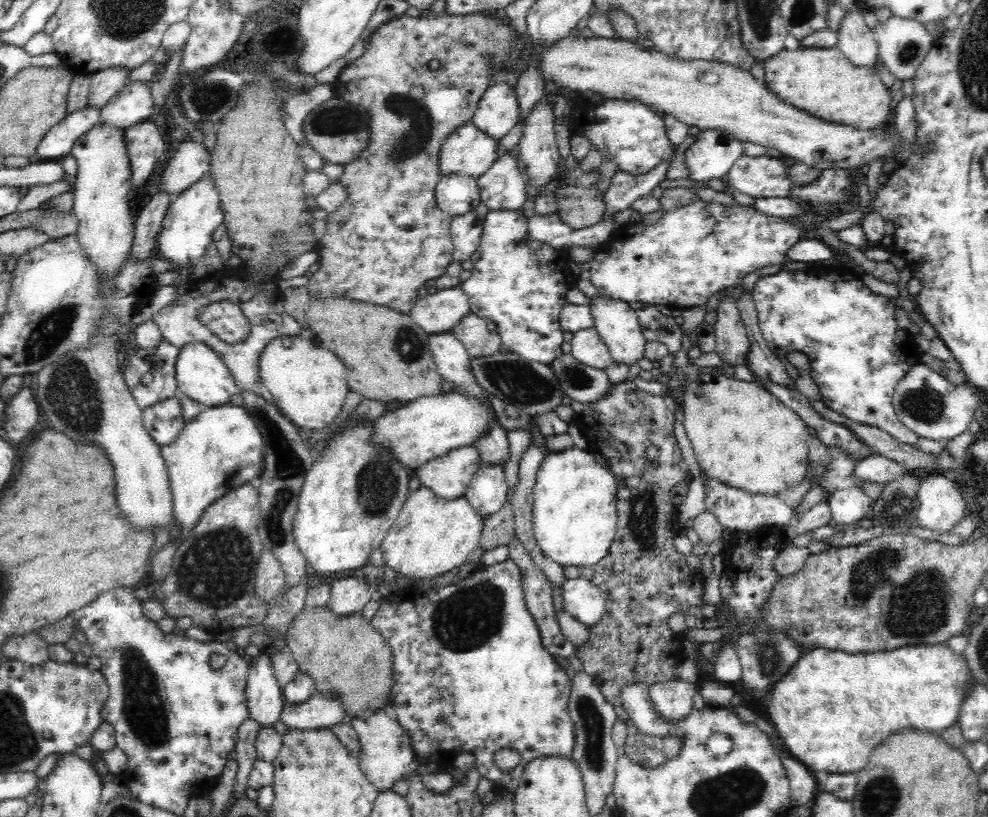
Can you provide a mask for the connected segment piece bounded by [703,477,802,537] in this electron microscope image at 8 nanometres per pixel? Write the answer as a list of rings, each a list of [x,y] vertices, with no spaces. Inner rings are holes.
[[[706,477],[703,480],[706,493],[706,511],[714,514],[718,523],[724,529],[730,530],[730,537],[742,535],[744,532],[754,531],[762,526],[784,528],[794,526],[802,514],[794,514],[794,508],[788,507],[782,499],[776,496],[749,495],[747,492],[732,488]]]

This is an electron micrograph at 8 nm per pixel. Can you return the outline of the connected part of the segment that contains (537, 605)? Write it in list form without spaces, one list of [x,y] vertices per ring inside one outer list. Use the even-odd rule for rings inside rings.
[[[516,534],[508,542],[507,546],[510,551],[509,559],[519,565],[523,571],[523,592],[525,605],[538,625],[544,649],[554,658],[562,657],[569,660],[571,657],[576,657],[575,647],[562,634],[560,625],[557,621],[557,613],[554,610],[554,604],[552,603],[553,585],[546,579],[543,572],[532,562],[528,552],[524,549],[524,545],[516,539]]]

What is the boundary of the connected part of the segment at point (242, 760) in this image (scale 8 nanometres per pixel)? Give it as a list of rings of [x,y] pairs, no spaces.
[[[250,718],[239,726],[235,746],[238,770],[234,780],[234,788],[232,788],[237,798],[236,801],[240,800],[240,797],[243,797],[248,789],[248,775],[252,770],[253,764],[257,761],[256,738],[261,728],[262,724],[258,724],[258,722]]]

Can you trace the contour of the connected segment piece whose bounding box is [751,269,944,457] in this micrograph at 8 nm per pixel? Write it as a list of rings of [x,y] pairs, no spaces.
[[[786,270],[778,274],[762,276],[751,290],[752,298],[758,311],[760,331],[768,348],[780,359],[786,372],[798,378],[798,369],[788,361],[788,352],[802,352],[810,361],[810,376],[821,393],[821,401],[826,407],[842,416],[868,426],[879,428],[900,443],[912,445],[930,455],[944,454],[943,442],[922,439],[915,432],[906,428],[895,413],[892,402],[896,385],[904,378],[909,368],[918,363],[920,356],[912,335],[902,330],[894,315],[895,305],[890,298],[876,294],[866,285],[856,280],[844,280],[840,274],[826,270]]]

